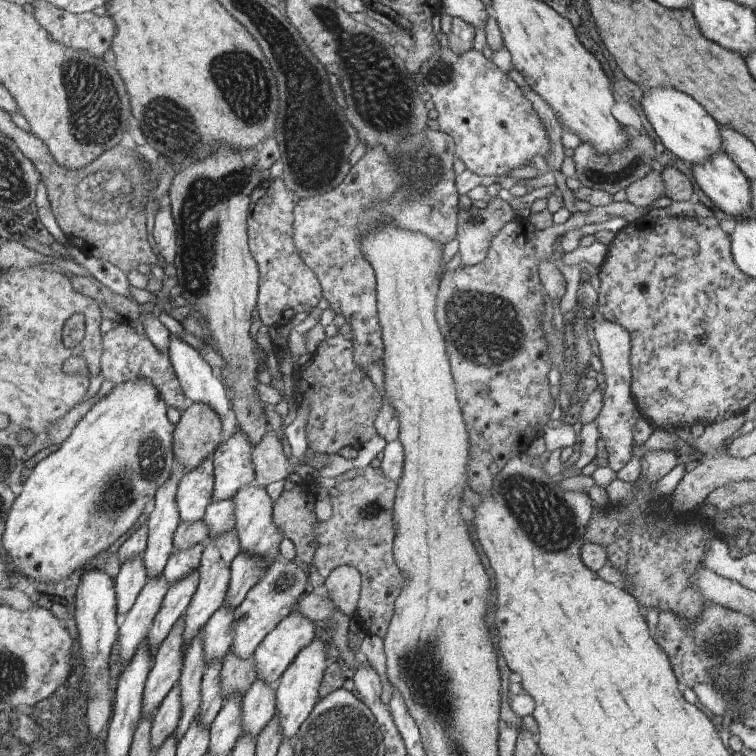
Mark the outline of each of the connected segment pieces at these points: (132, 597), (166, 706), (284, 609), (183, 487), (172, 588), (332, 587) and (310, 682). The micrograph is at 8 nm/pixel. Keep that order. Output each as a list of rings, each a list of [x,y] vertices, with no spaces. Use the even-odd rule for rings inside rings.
[[[142,553],[121,564],[116,575],[116,588],[119,592],[119,612],[122,617],[134,606],[140,590],[147,582],[147,572]]]
[[[176,682],[174,688],[162,700],[152,720],[150,742],[152,742],[154,753],[162,746],[162,742],[175,732],[175,728],[182,716],[182,702],[180,702],[180,684]]]
[[[281,557],[273,561],[264,576],[247,592],[244,600],[235,608],[236,628],[229,648],[240,658],[253,656],[256,647],[288,614],[296,610],[299,599],[310,590],[309,575],[301,563],[293,558]]]
[[[212,456],[204,460],[199,467],[185,470],[177,494],[181,522],[192,524],[201,520],[206,507],[211,503],[214,484]]]
[[[197,569],[176,584],[170,585],[165,592],[160,610],[156,613],[147,636],[148,648],[150,648],[152,655],[158,650],[158,646],[164,642],[164,638],[170,634],[176,620],[185,614],[198,583],[199,570]]]
[[[342,565],[332,570],[324,584],[329,592],[329,599],[336,604],[337,611],[352,617],[357,612],[361,595],[361,574],[354,566]]]
[[[314,638],[308,646],[302,648],[275,687],[275,712],[278,712],[278,722],[282,728],[283,738],[292,739],[295,736],[318,702],[318,688],[320,688],[320,680],[322,680],[324,670],[326,670],[326,650],[324,650],[324,644],[320,640],[322,639]]]

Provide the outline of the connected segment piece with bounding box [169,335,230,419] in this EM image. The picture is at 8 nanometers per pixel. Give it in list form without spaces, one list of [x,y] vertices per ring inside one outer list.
[[[172,335],[169,356],[186,396],[194,403],[202,402],[210,405],[219,416],[227,419],[230,400],[226,396],[229,392],[226,392],[224,384],[212,374],[210,364],[202,358],[202,355],[186,342],[182,342],[180,337]]]

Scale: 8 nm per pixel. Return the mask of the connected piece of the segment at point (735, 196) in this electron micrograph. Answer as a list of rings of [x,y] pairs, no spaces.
[[[718,152],[702,164],[692,165],[692,172],[700,188],[722,212],[736,219],[750,214],[753,208],[750,181],[728,153]]]

